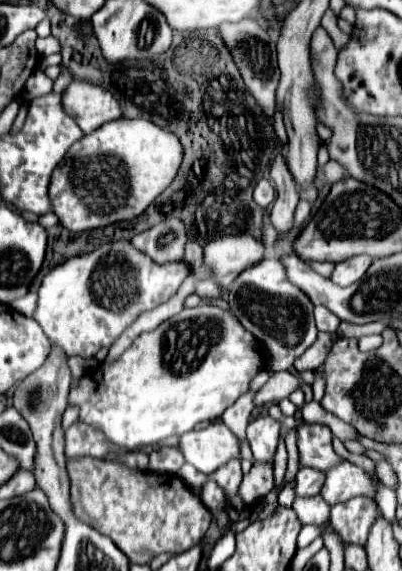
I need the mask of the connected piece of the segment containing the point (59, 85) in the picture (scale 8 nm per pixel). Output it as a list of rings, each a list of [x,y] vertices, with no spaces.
[[[61,64],[60,66],[62,69],[61,75],[53,83],[53,91],[55,91],[56,93],[63,92],[73,80],[72,75],[68,72],[64,65]]]

